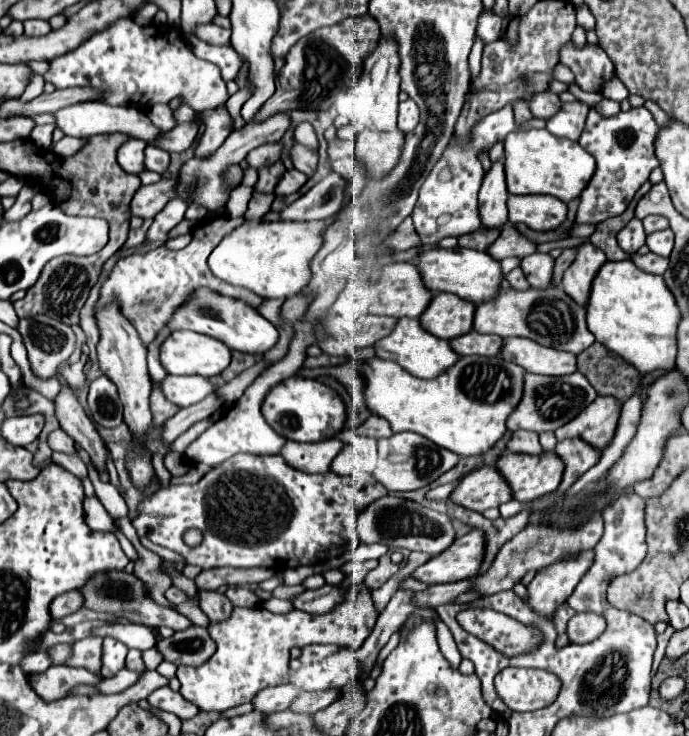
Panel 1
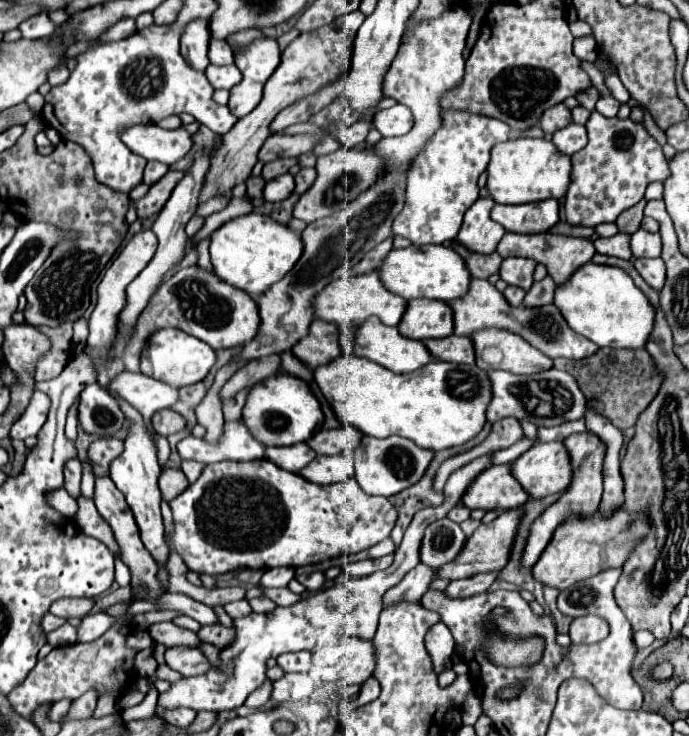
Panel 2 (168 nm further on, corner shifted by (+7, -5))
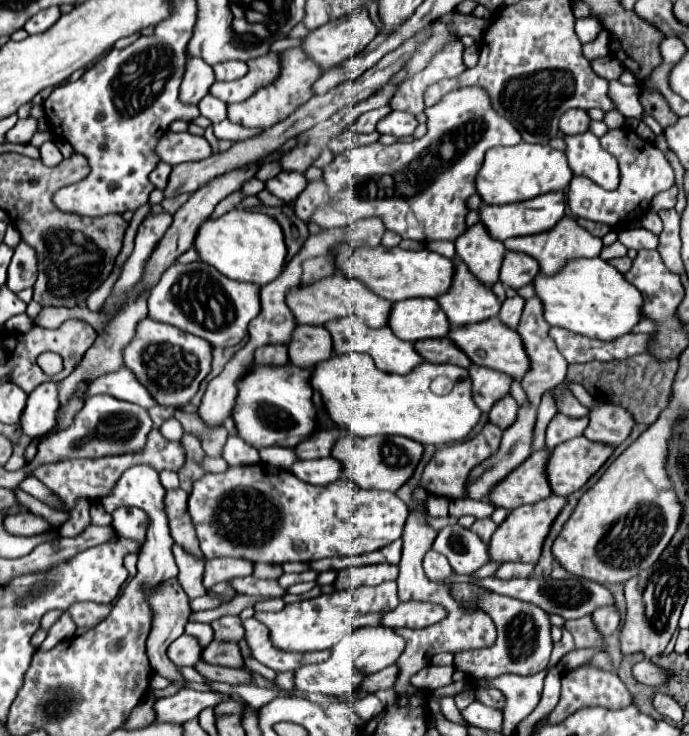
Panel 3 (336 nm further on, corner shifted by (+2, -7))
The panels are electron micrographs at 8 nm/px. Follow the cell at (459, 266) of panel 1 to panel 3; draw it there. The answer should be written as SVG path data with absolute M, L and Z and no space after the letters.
M341 243L333 249L333 255L337 269L391 303L411 297L439 297L453 281L453 261L427 249L405 251L401 247L387 249L383 245L377 249L351 249L351 245Z

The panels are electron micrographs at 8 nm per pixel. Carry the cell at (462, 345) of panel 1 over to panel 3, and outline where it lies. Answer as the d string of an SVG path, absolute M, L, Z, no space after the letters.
M443 337L443 339L421 339L421 341L415 341L413 347L429 363L453 363L459 367L471 365L469 357L465 357L465 353L461 353L461 349L457 349L453 345L453 341L449 341L447 337Z

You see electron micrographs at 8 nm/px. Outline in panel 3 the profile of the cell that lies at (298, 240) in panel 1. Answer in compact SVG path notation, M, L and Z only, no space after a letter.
M231 209L217 219L203 221L193 245L199 253L199 259L219 269L225 277L235 281L249 281L259 287L275 281L285 267L287 247L283 243L283 231L279 223L273 217L257 211Z

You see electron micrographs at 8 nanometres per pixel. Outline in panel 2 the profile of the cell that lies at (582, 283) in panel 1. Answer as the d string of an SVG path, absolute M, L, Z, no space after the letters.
M504 233L496 247L498 255L502 259L508 257L530 257L536 263L544 263L548 269L548 275L554 279L556 285L564 285L574 271L578 271L584 263L592 259L596 253L594 245L590 239L580 239L580 237L566 237L566 235L550 235L550 233L538 233L538 235L520 235L520 233Z

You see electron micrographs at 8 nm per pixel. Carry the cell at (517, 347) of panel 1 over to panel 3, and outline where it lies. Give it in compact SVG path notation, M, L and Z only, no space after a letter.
M499 317L493 319L485 319L479 323L471 323L465 327L451 327L447 337L475 363L475 365L483 365L501 373L507 373L509 377L521 379L527 369L529 369L529 361L525 357L525 349L521 345L521 337L517 331L505 327Z

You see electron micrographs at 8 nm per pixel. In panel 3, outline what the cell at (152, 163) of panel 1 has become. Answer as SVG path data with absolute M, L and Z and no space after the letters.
M159 163L153 173L149 175L151 183L157 187L157 189L165 189L167 187L167 179L169 179L169 173L171 173L171 167L167 163Z

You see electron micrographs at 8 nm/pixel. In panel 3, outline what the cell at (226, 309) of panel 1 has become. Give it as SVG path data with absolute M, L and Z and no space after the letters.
M193 261L189 265L173 263L159 283L149 291L149 317L193 333L213 347L233 347L247 335L247 325L261 311L259 285L227 279L215 267Z

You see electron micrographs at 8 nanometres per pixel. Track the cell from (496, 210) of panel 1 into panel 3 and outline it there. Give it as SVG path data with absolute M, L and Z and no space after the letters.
M481 223L457 237L455 247L461 261L485 287L493 287L499 281L499 265L503 261L505 247L503 243L491 239Z

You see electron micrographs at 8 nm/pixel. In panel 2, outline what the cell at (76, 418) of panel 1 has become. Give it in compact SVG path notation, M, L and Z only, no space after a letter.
M96 477L94 503L96 503L98 513L104 517L104 521L112 527L114 537L116 537L116 543L120 545L120 551L122 551L122 559L124 559L124 563L126 563L126 565L130 567L130 571L132 571L132 589L134 589L136 585L144 585L144 587L148 589L148 597L152 597L152 599L156 601L156 599L164 593L162 585L156 581L158 565L156 565L154 557L150 555L150 551L148 551L148 549L144 547L144 543L140 541L140 533L138 533L134 515L132 515L132 511L128 511L128 505L124 503L124 495L120 495L120 491L116 489L116 485L112 483L110 477Z

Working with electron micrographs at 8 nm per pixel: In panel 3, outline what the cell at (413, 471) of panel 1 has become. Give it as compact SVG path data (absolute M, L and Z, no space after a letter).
M347 433L347 435L341 435L331 449L331 457L341 461L345 477L361 485L361 489L381 489L391 493L395 493L413 475L421 455L423 455L421 443L399 435L353 437L351 433Z

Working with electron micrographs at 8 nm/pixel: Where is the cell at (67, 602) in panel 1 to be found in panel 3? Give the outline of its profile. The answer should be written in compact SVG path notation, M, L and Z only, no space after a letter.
M75 603L69 607L69 613L71 613L77 627L95 627L111 613L111 605Z

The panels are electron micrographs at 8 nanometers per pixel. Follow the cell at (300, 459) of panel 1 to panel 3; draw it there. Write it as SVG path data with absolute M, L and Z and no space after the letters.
M265 447L259 451L261 453L261 461L279 469L289 469L289 465L293 465L297 461L297 457L293 457L291 449L281 449L281 447Z

